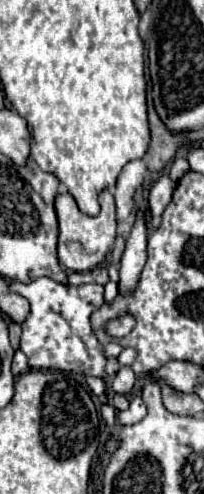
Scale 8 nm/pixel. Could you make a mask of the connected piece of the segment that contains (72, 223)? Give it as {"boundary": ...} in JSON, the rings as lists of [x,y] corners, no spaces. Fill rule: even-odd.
{"boundary":[[[110,191],[100,193],[100,207],[102,211],[96,217],[90,217],[78,209],[70,193],[56,197],[56,213],[60,223],[58,259],[60,259],[60,265],[64,265],[66,269],[90,271],[108,257],[110,247],[114,245],[114,239],[116,239],[116,207],[114,207],[114,197]]]}

